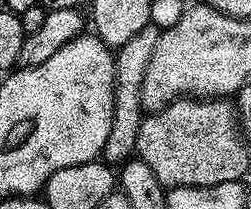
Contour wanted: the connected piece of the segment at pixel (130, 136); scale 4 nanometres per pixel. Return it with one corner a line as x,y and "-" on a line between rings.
149,23
133,35
127,43
118,46
114,53
116,63
116,106
112,116
110,135
106,135
103,160
113,167
123,166
136,152
138,143
138,127
146,116
145,110
140,104
140,84
146,77
146,66
150,64
150,55
154,55
154,47
158,44
162,29
159,25

